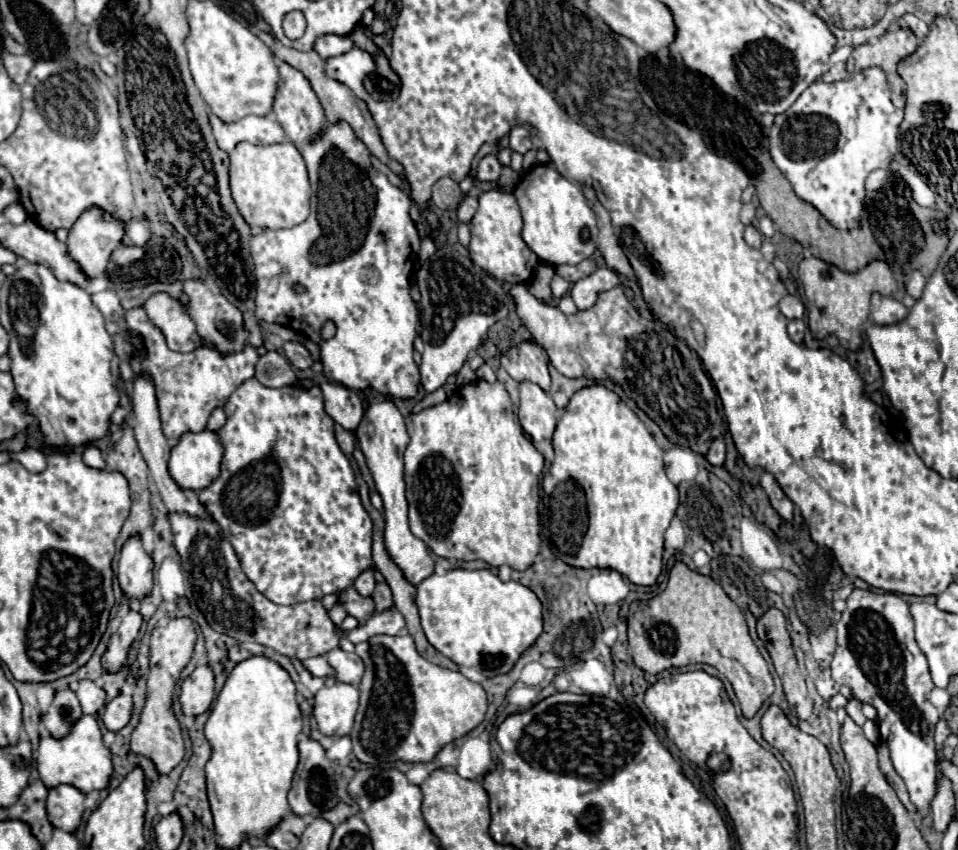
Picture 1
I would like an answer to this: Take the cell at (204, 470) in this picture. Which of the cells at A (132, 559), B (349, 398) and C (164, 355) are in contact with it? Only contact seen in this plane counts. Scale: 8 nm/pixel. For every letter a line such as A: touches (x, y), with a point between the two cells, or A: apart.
A: apart
B: apart
C: touches (192, 431)

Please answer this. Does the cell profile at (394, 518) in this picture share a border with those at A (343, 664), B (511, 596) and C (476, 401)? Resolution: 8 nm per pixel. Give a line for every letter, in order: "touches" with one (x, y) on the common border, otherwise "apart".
A: apart
B: touches (424, 578)
C: touches (405, 493)

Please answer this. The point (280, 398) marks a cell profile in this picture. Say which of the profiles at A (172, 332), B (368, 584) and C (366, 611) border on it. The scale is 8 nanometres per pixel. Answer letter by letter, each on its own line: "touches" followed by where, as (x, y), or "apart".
A: apart
B: touches (359, 574)
C: touches (344, 588)

